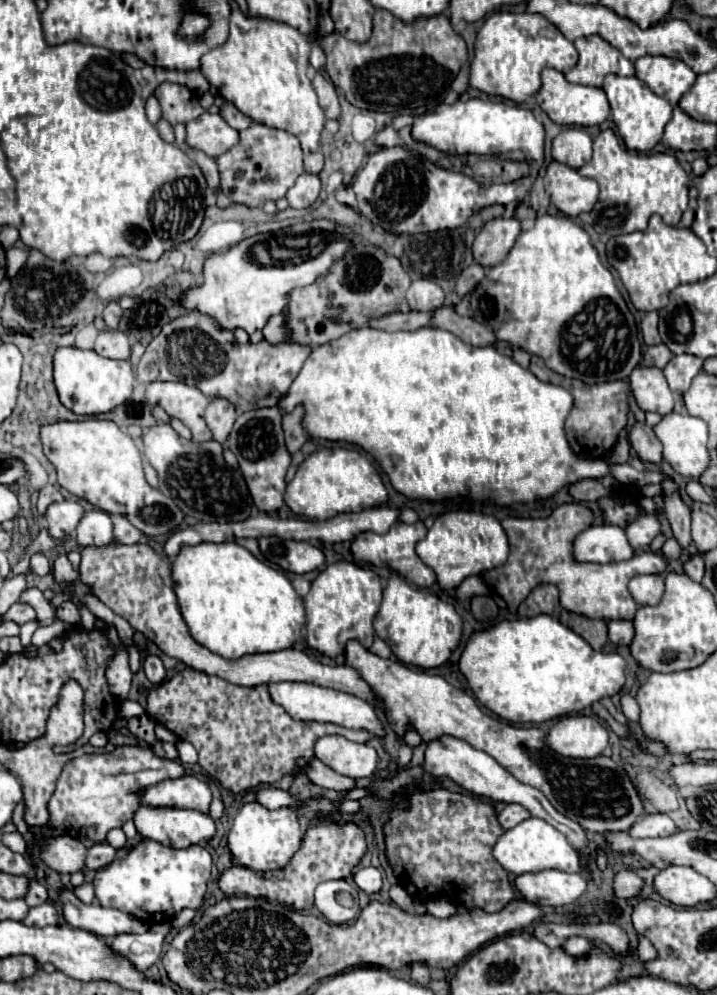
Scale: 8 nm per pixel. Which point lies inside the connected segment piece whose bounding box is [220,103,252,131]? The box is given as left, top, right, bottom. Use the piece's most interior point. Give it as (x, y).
(230, 114)

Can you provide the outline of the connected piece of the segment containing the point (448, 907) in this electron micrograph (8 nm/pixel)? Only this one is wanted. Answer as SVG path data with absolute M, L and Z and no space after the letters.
M436 899L436 901L428 901L426 903L426 909L430 915L438 917L438 919L446 919L450 915L454 915L458 911L458 907L446 899Z

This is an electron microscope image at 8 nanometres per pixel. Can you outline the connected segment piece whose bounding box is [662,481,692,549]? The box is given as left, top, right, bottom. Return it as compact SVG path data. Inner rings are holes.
M662 481L664 485L664 511L666 511L666 517L670 521L670 527L672 527L672 533L676 537L676 541L680 543L682 549L688 549L690 543L692 543L692 535L690 535L690 509L682 503L680 495L676 493L678 491L678 485L674 481Z

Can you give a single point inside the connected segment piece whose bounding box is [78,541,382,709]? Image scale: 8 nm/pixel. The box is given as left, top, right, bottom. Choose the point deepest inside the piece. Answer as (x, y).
(134, 581)

